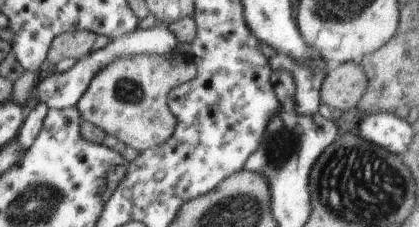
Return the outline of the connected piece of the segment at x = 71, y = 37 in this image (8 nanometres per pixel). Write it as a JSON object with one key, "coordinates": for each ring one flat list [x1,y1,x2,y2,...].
{"coordinates":[[74,30,59,34,48,50,49,62,58,64,63,58,78,60,90,54,97,34,87,30]]}

